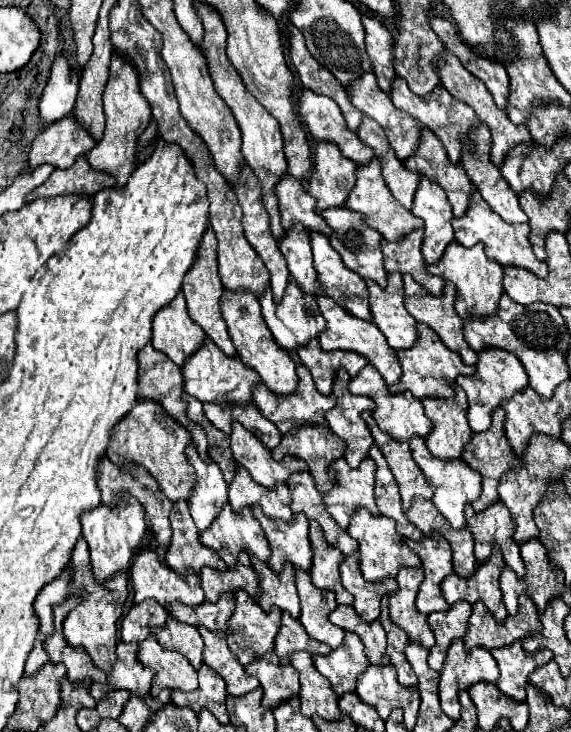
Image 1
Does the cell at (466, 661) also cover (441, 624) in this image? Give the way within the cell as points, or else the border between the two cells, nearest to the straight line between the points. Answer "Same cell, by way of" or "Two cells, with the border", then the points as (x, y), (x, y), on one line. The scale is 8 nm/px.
Two cells, with the border (439, 673), (440, 670), (442, 670), (443, 668), (446, 652), (448, 651), (450, 644), (452, 644), (452, 640), (463, 639)

